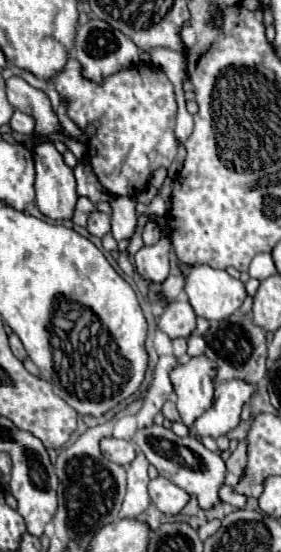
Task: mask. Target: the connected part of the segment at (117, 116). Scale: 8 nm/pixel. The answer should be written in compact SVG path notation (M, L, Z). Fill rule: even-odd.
M69 56L69 62L61 74L53 78L53 84L57 86L57 92L69 102L67 116L79 126L81 132L87 130L89 124L97 124L97 130L87 140L87 162L97 174L99 182L111 196L137 196L147 188L149 176L157 168L169 168L171 162L177 156L177 138L175 138L175 114L177 114L177 102L175 102L175 90L171 80L165 76L165 72L151 64L139 64L129 70L121 70L109 78L105 78L103 84L93 84L85 80L79 72L79 64L73 56Z

